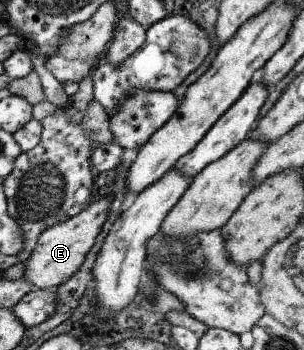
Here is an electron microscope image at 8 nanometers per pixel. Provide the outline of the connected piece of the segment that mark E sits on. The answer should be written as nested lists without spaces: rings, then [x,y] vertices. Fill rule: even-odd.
[[[111,194],[99,197],[88,203],[86,209],[83,209],[78,215],[42,231],[38,235],[28,261],[24,262],[24,281],[30,283],[33,289],[53,289],[70,279],[70,276],[74,275],[74,272],[82,265],[84,256],[90,251],[90,247],[94,245],[102,224],[108,217],[110,203],[112,203]]]

